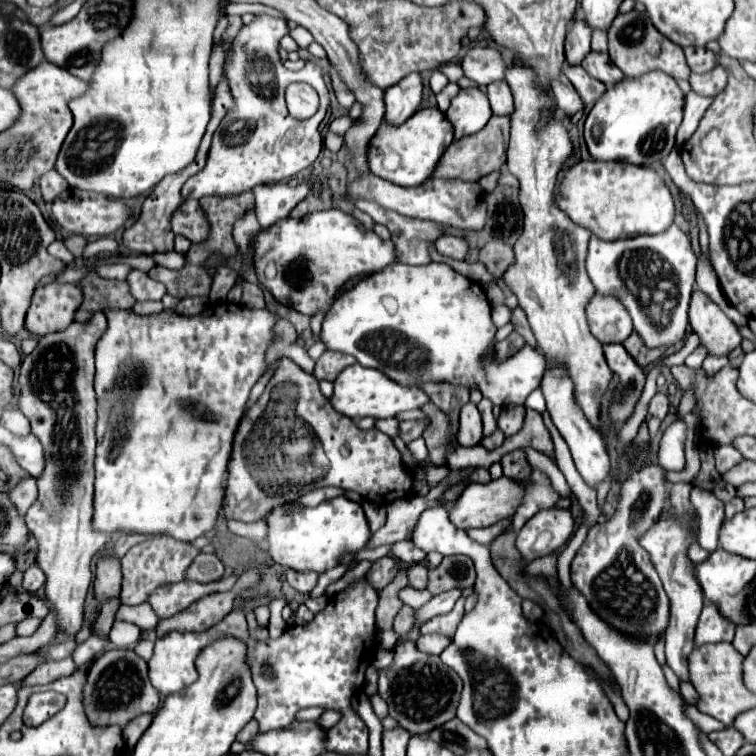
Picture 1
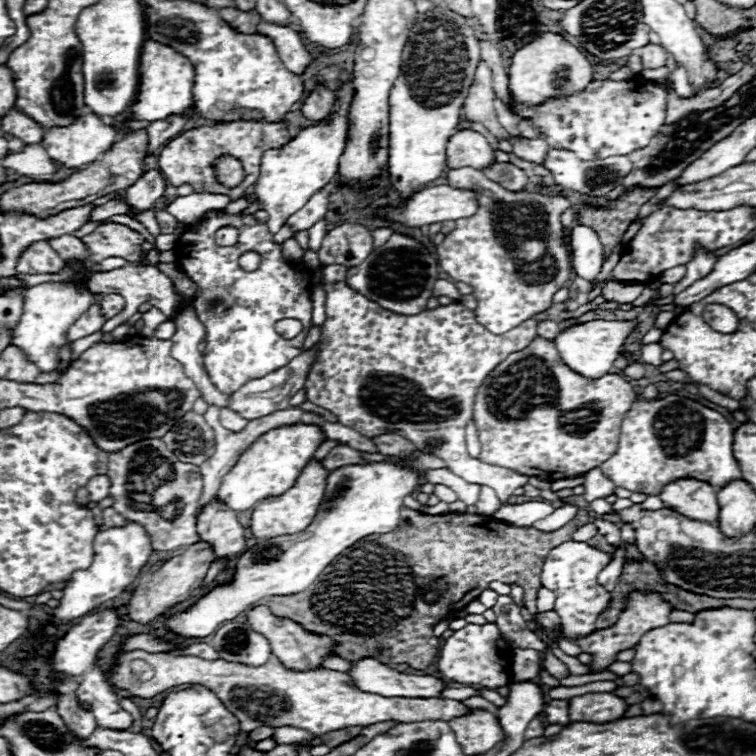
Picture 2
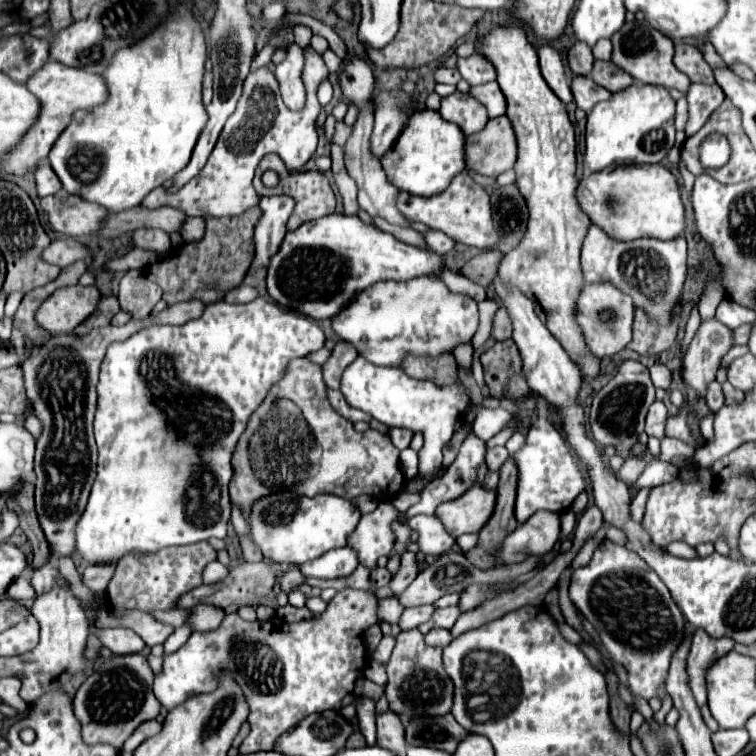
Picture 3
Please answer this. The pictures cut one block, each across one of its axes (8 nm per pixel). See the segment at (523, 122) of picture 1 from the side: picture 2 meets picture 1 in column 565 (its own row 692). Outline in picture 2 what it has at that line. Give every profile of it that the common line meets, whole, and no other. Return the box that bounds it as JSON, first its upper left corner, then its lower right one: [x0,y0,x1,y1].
[106,652,468,736]

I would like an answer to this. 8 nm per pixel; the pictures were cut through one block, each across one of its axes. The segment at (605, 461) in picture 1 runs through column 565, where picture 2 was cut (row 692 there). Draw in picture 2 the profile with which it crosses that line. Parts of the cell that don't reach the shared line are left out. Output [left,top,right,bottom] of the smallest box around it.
[348,658,446,698]

